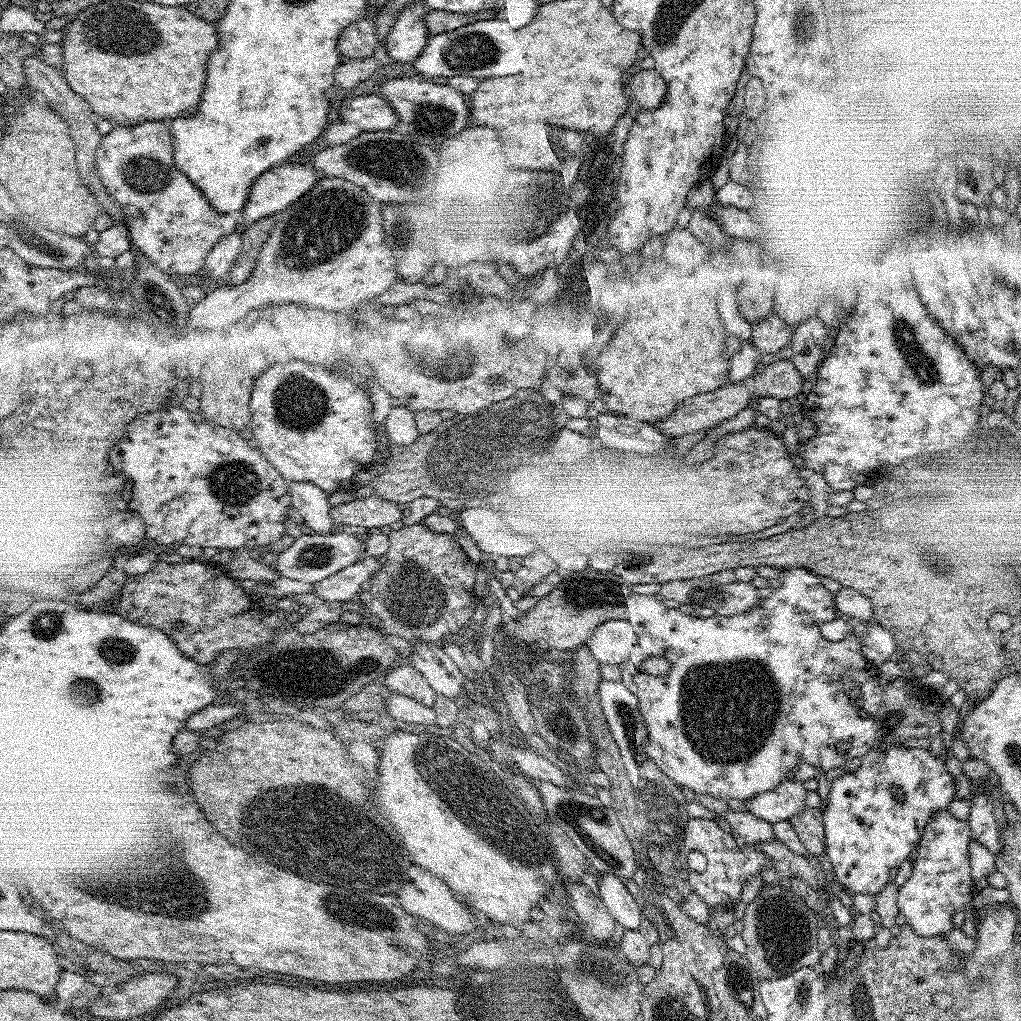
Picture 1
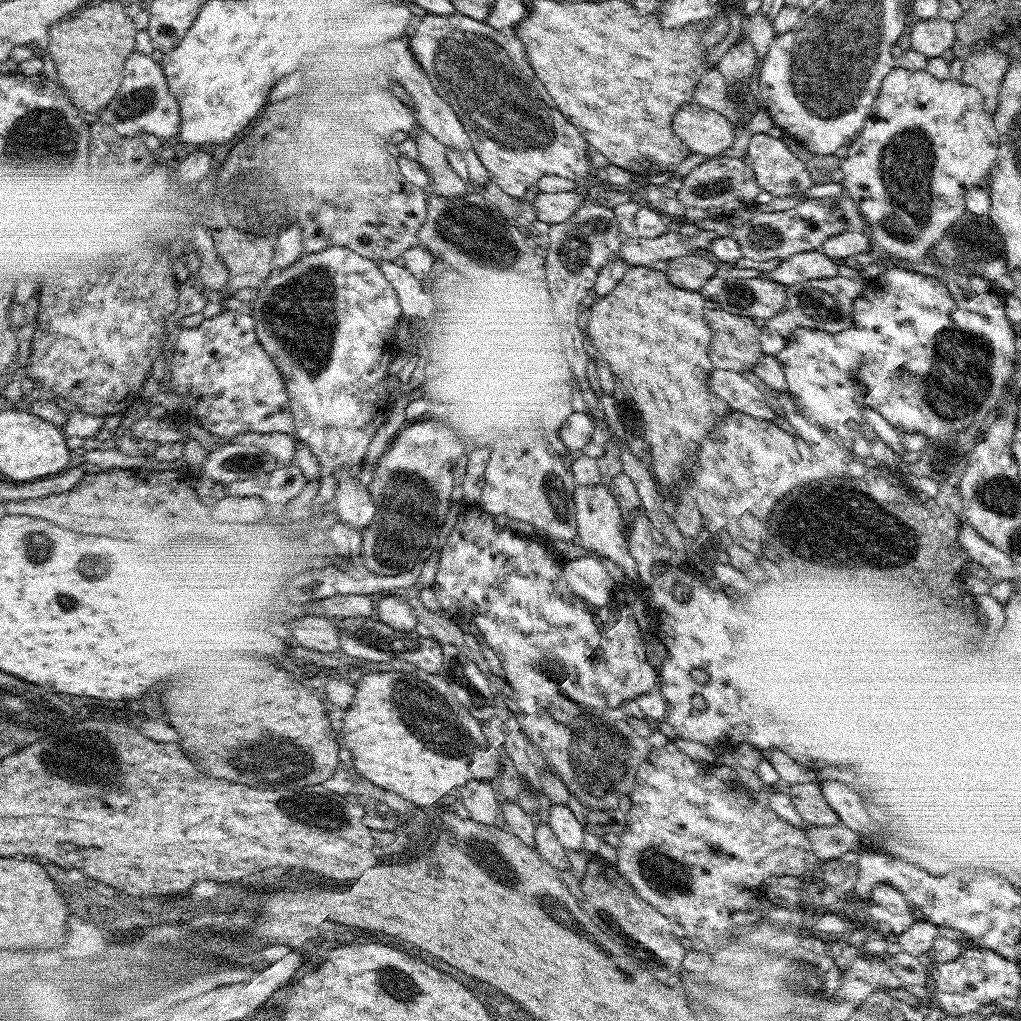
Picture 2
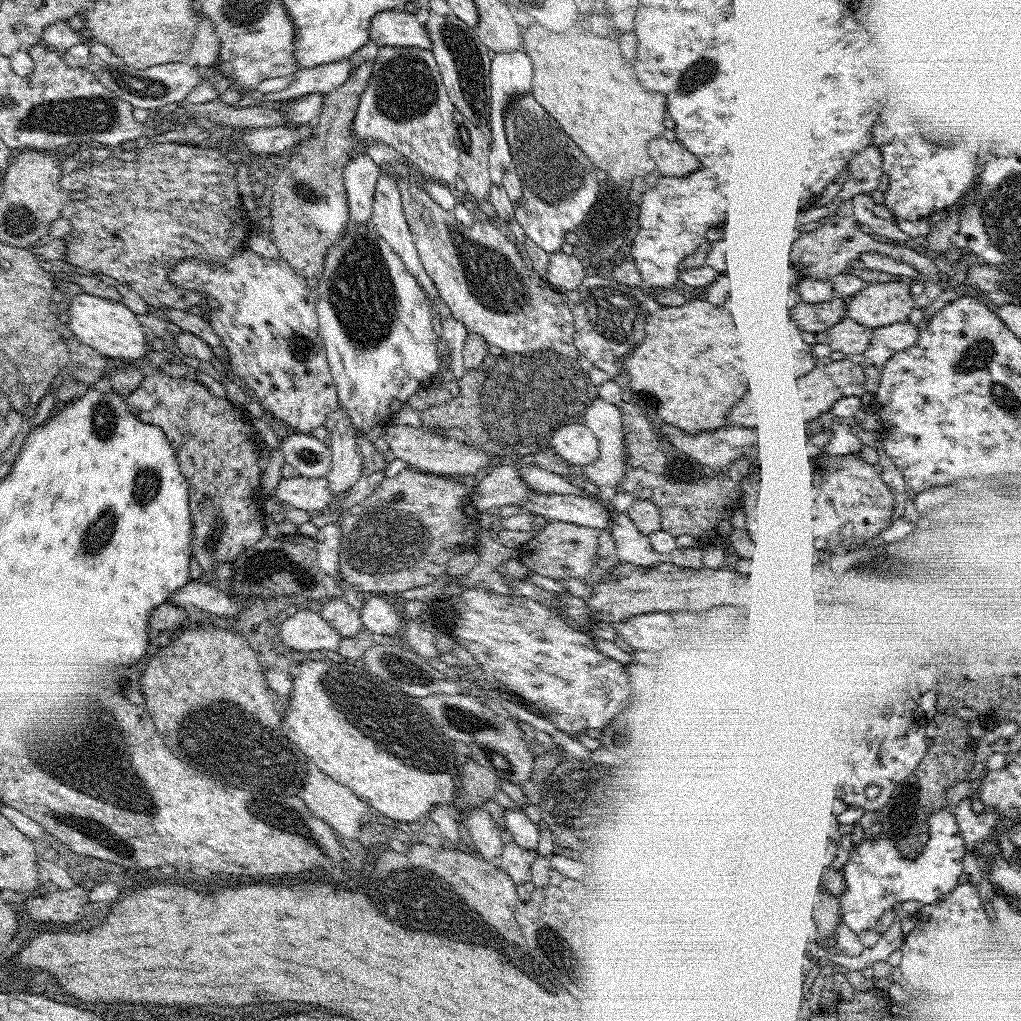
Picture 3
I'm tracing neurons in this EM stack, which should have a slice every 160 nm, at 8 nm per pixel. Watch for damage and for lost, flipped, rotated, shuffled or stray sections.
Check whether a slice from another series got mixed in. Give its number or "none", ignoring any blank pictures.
none

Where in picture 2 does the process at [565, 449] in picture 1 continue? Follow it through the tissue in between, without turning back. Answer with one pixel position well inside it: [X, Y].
[558, 405]

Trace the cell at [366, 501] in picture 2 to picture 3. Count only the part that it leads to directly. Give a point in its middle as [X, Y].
[346, 471]

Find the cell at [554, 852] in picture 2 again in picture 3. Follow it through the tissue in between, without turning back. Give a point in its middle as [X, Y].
[517, 863]

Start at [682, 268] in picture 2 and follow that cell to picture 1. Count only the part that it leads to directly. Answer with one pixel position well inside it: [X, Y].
[759, 297]

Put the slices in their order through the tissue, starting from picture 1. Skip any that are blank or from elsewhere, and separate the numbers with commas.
1, 3, 2

